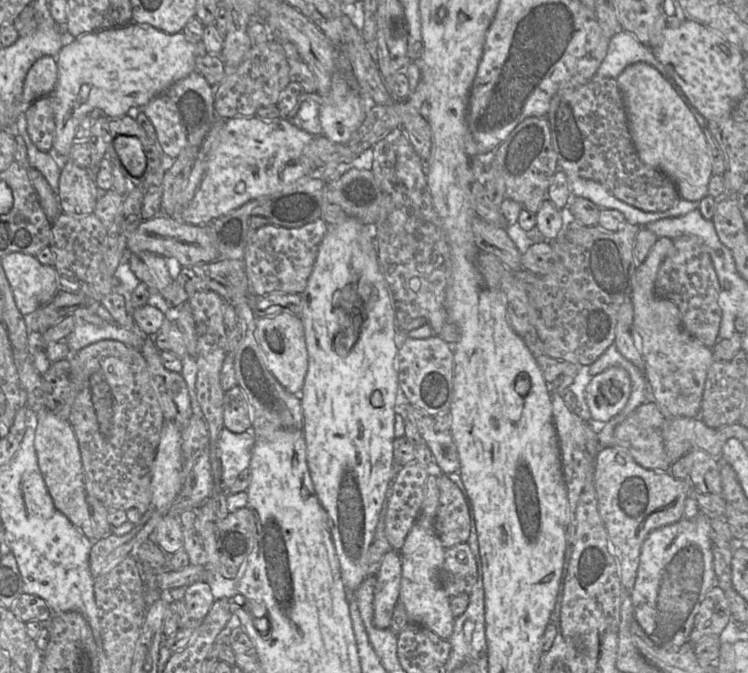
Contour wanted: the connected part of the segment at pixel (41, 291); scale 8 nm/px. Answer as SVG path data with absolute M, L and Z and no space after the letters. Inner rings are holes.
M11 253L1 258L1 264L23 316L47 304L60 289L54 267L40 264L34 256Z

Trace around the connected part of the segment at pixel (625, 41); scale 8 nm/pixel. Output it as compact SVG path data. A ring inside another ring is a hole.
M624 30L619 31L610 39L607 54L599 66L596 76L617 79L627 66L637 62L645 62L659 71L693 113L702 130L709 130L707 128L708 121L691 104L681 87L656 59L651 49L640 43L632 34Z

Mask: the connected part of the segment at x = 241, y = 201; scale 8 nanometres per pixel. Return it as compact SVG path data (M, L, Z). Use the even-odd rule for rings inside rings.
M256 116L225 120L225 125L212 146L207 169L194 198L181 211L180 221L191 225L206 225L216 218L240 208L249 201L267 197L281 191L298 179L318 172L318 168L305 155L304 150L314 136L289 120L261 119Z

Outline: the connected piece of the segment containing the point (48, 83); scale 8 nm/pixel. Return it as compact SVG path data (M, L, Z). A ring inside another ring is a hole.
M43 56L29 69L23 84L20 101L32 103L36 99L49 95L57 82L56 57Z

